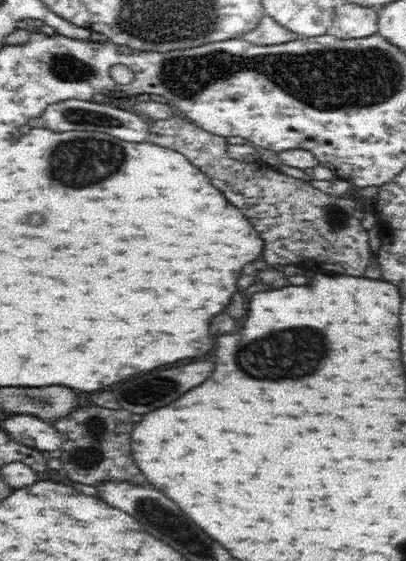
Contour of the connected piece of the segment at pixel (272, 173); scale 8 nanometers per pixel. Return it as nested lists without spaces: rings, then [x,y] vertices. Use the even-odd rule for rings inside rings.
[[[174,114],[166,119],[150,121],[150,142],[178,150],[184,154],[194,166],[198,166],[206,176],[210,176],[210,182],[224,192],[224,196],[236,204],[246,218],[252,222],[252,226],[258,230],[260,238],[264,240],[264,258],[272,264],[296,264],[304,262],[308,268],[318,268],[318,272],[338,272],[338,274],[350,274],[350,276],[362,276],[366,266],[370,264],[371,249],[368,245],[368,231],[364,229],[360,218],[354,216],[354,212],[360,208],[358,199],[344,198],[321,192],[314,187],[314,182],[290,177],[282,173],[278,168],[260,162],[239,161],[232,158],[227,151],[228,141],[226,137],[214,135],[200,128],[192,119],[182,119]]]

